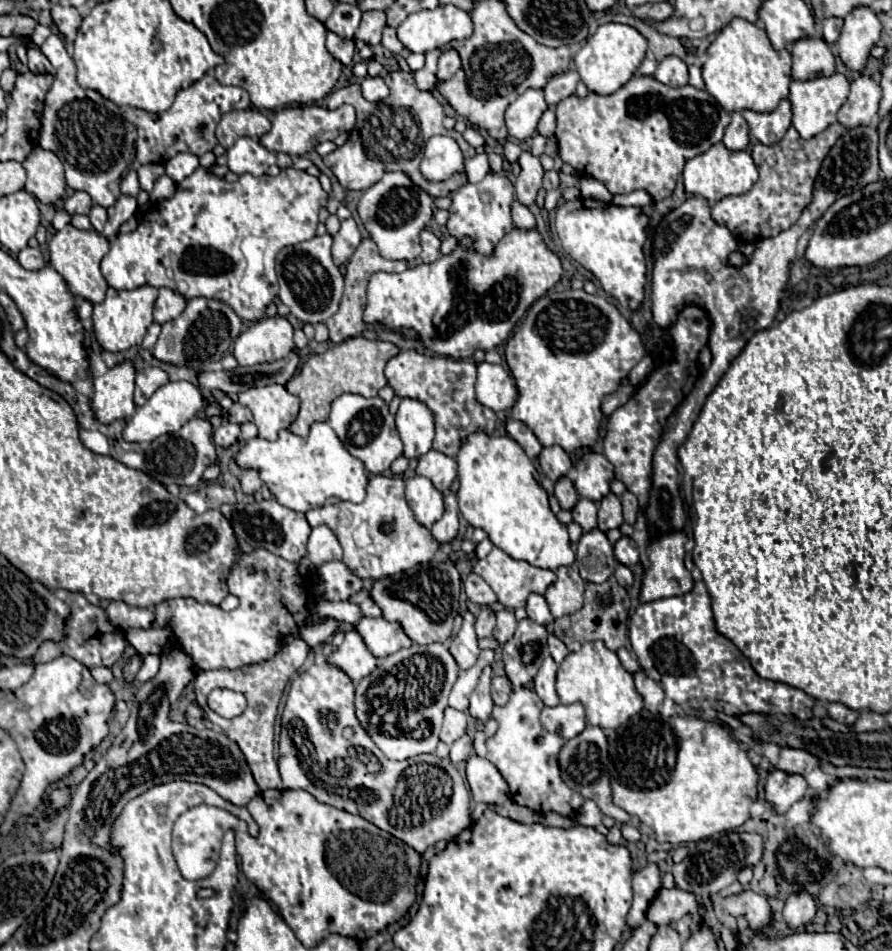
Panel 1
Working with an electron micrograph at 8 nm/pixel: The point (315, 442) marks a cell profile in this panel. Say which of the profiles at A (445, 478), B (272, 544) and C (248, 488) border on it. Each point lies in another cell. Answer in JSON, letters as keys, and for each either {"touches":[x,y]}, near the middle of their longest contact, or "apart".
{"A":"apart","B":{"touches":[287,506]},"C":{"touches":[257,473]}}

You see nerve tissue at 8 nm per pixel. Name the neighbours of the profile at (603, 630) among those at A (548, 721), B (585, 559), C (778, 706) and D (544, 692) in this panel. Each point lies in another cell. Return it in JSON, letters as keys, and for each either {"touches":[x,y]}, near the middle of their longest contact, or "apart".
{"A":"apart","B":{"touches":[601,582]},"C":{"touches":[627,627]},"D":"apart"}

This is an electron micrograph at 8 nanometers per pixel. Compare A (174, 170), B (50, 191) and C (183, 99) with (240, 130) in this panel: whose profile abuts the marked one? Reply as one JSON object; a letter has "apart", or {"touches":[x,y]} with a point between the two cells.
{"A":"apart","B":"apart","C":{"touches":[221,118]}}

